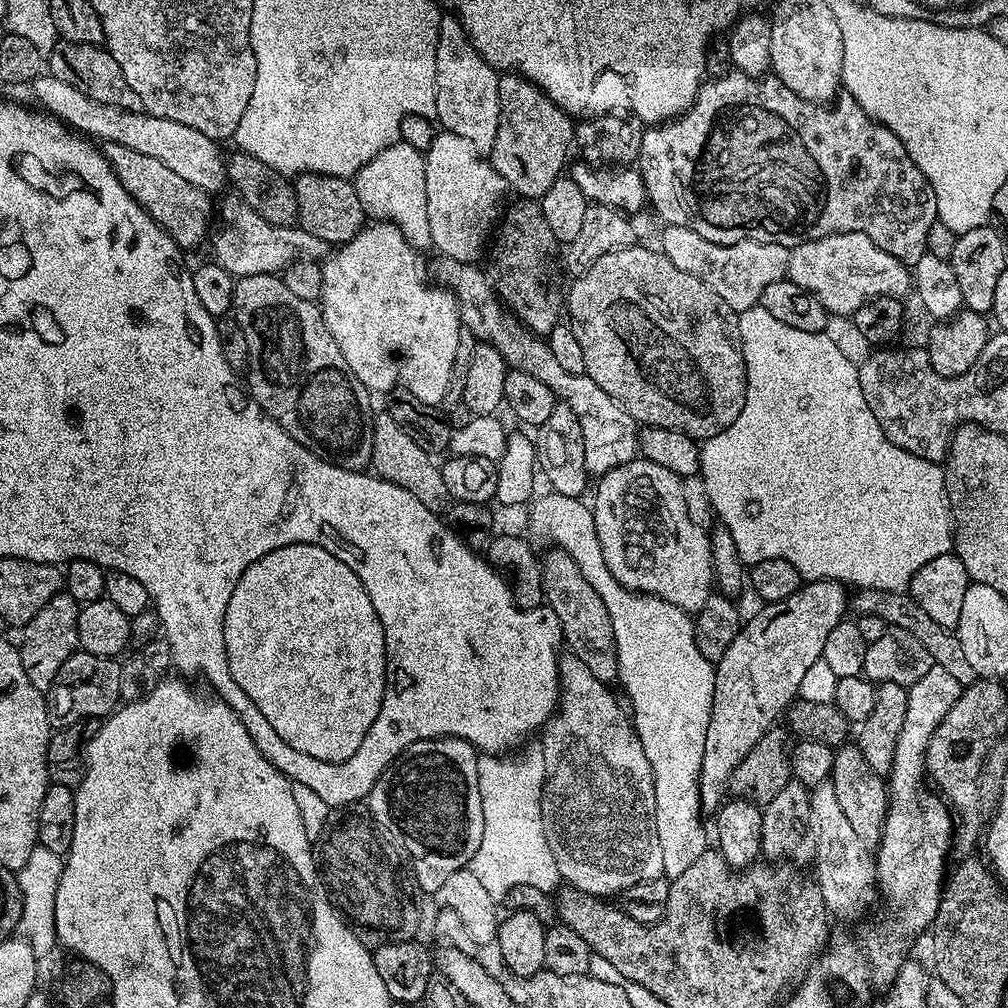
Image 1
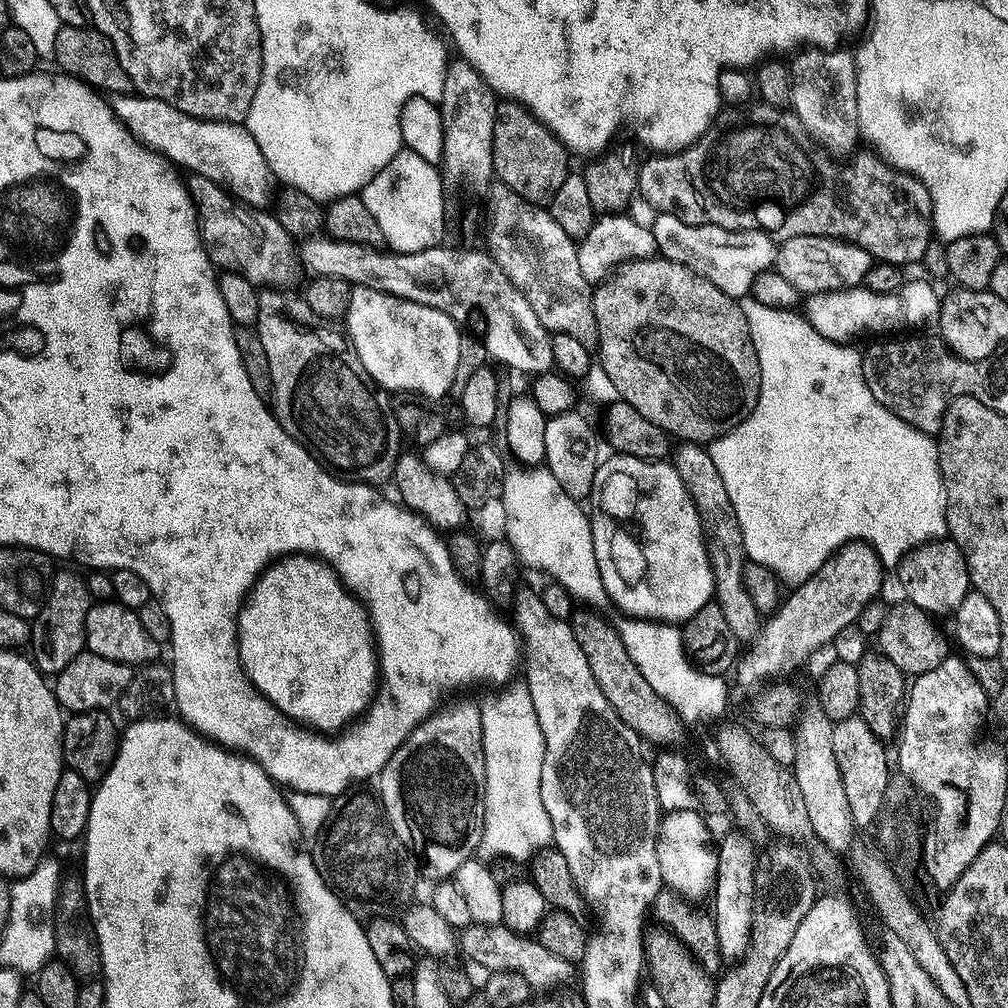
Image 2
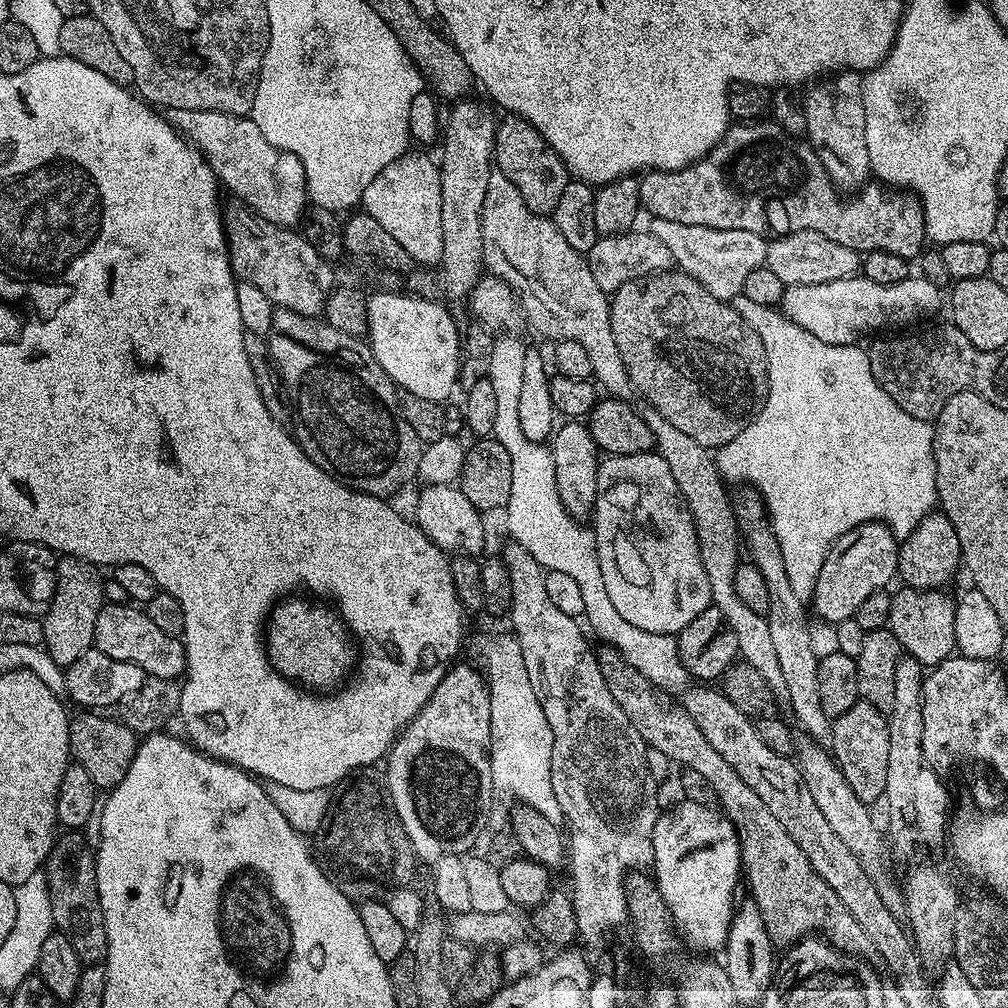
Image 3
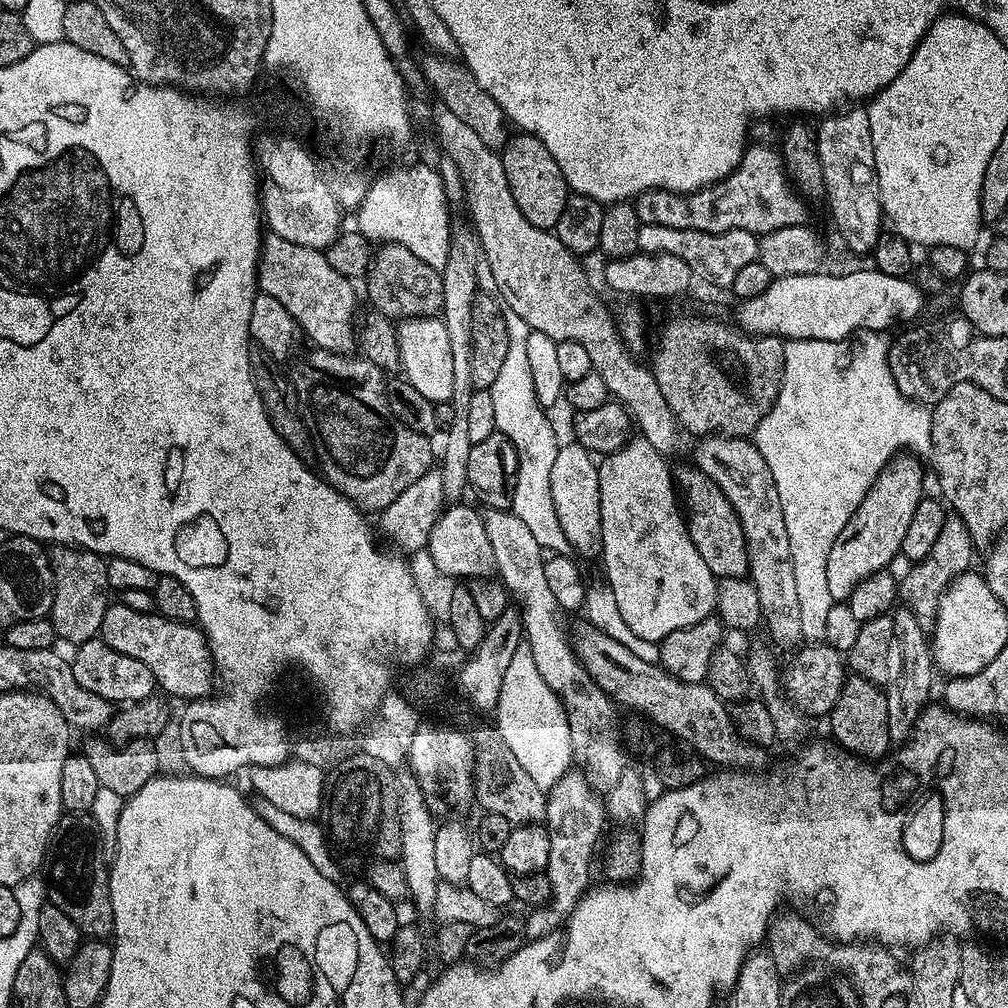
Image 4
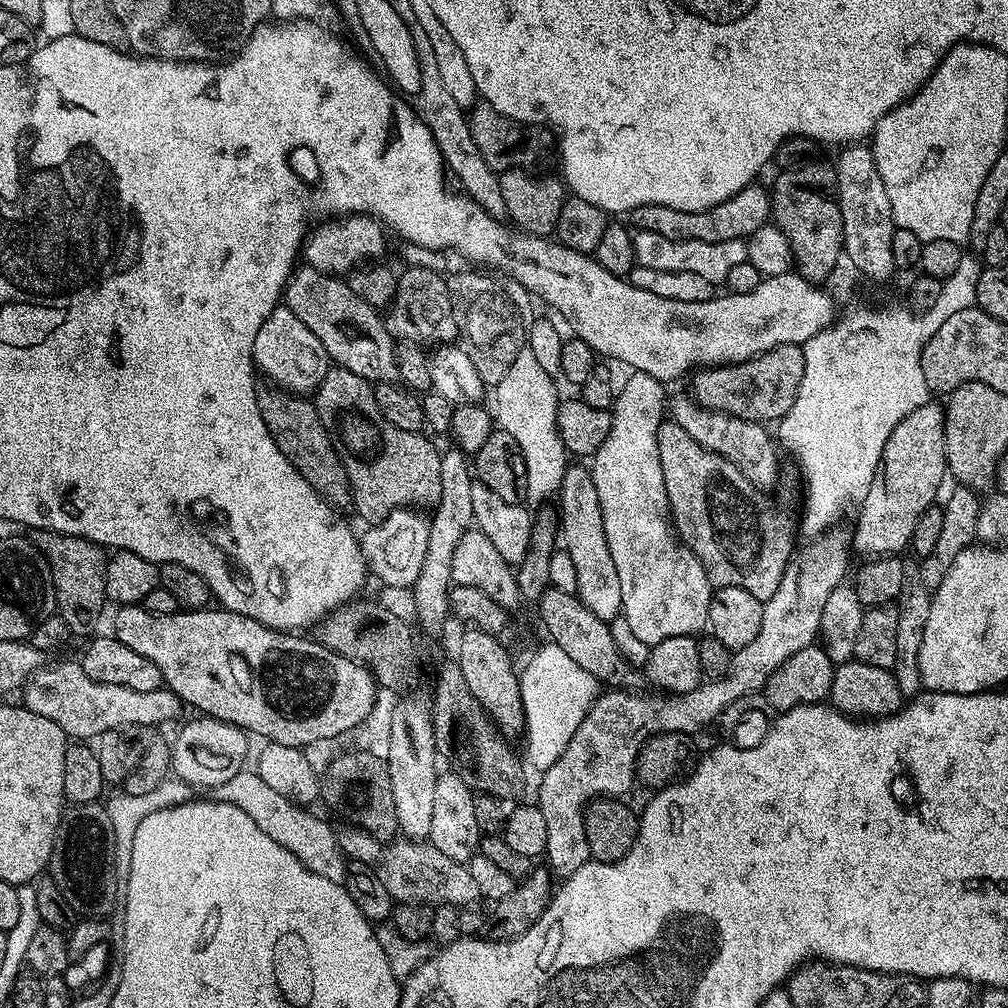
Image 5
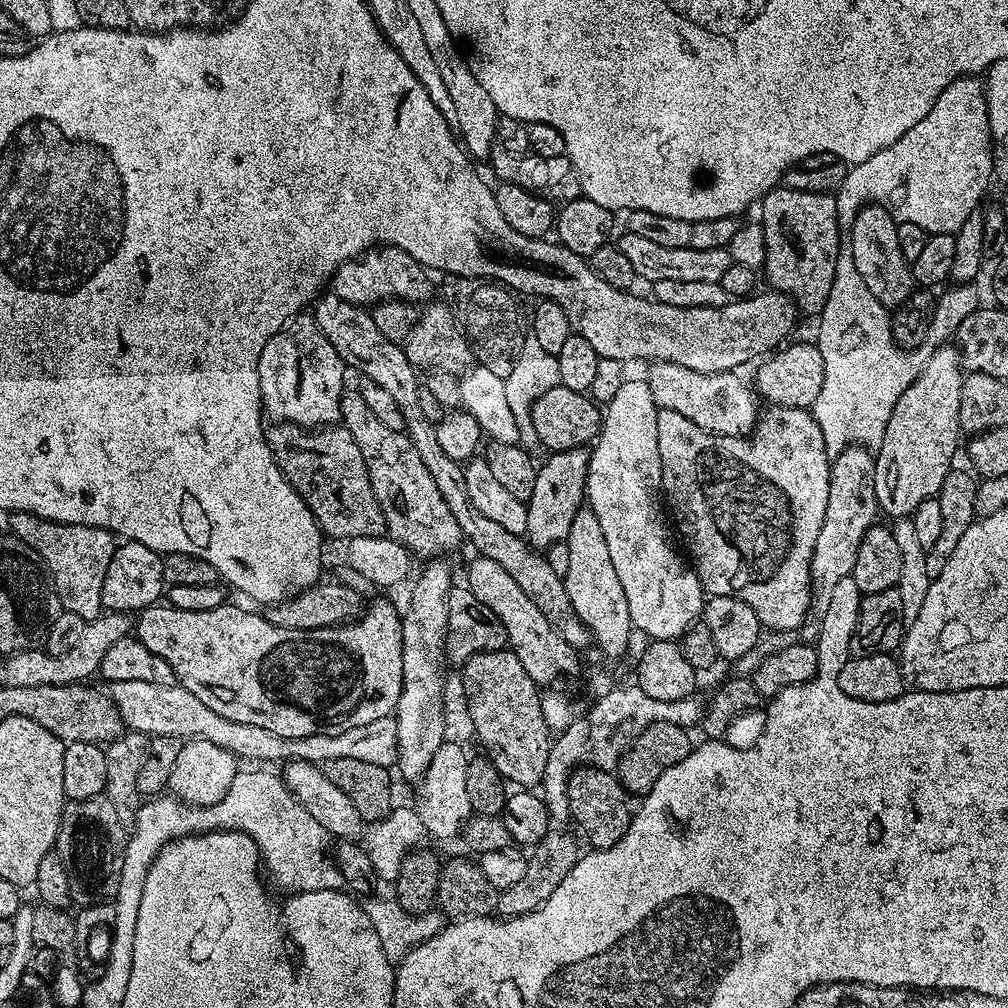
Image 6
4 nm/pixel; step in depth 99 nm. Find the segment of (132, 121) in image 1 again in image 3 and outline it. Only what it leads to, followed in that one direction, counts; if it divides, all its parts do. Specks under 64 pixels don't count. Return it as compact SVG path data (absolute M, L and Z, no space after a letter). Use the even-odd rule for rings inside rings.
M172 110L166 119L204 155L217 181L228 187L241 205L283 228L295 229L305 219L310 201L302 162L294 154L270 146L251 118L206 110Z

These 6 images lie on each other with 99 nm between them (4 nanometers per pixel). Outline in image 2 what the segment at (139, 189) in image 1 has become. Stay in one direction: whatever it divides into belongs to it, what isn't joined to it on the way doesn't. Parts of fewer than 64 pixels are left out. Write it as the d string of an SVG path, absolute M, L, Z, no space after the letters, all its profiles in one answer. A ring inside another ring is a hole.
M189 175L187 179L186 191L194 205L196 229L212 265L225 272L242 274L242 278L257 286L275 285L272 283L294 260L288 250L291 237L275 215L268 214L259 220L255 211L241 204L227 188L210 182L210 178Z

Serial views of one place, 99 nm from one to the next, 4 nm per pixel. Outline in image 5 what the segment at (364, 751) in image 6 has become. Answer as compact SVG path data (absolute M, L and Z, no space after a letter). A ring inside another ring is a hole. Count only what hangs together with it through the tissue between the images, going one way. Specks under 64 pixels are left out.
M60 660L57 664L49 663L40 668L29 679L22 689L23 707L28 708L34 714L42 714L42 718L50 718L62 726L62 730L73 741L88 742L100 736L106 730L115 728L147 728L151 729L152 724L168 724L182 709L182 701L174 693L159 688L158 690L130 690L130 686L110 686L106 682L94 682L86 674L83 663L72 660Z

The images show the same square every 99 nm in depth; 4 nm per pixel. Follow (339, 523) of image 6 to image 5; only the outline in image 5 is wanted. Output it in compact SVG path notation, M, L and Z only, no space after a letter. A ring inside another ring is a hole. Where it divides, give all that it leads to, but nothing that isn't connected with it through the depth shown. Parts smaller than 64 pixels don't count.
M268 382L257 383L256 397L262 422L266 422L278 450L282 450L286 458L290 458L298 474L302 474L302 478L310 482L312 489L325 502L340 510L344 510L344 507L347 509L352 503L352 493L348 490L346 470L340 465L340 455L335 450L332 437L319 423L314 422L317 419L315 403L303 395L287 392Z

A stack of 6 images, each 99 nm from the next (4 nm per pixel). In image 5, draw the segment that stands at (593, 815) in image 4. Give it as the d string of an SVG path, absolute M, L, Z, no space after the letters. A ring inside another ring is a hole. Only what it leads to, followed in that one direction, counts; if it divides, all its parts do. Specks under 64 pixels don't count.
M829 530L809 543L812 545L800 560L792 596L777 594L765 601L757 637L733 653L731 666L720 681L706 680L692 691L658 698L613 688L597 697L558 762L545 767L538 788L536 805L545 816L546 825L545 857L555 877L570 877L591 859L585 832L587 806L597 798L623 797L632 784L635 785L637 754L648 737L659 733L697 734L714 724L730 702L761 691L778 666L817 641L823 607L833 590L847 579L852 555L851 535L840 531Z

